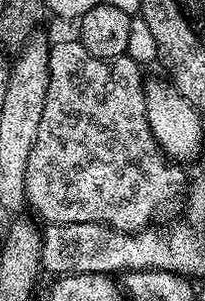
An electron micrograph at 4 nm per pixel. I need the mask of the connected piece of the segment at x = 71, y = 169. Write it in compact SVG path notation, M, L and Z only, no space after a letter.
M77 39L71 41L54 41L50 46L50 58L48 59L48 91L44 99L44 116L40 118L36 131L36 143L32 143L32 155L28 155L28 167L26 168L26 204L32 210L39 213L46 225L63 225L64 223L100 223L113 229L119 229L121 233L137 233L149 226L150 221L157 213L162 212L183 200L188 189L188 176L181 164L171 161L162 148L158 146L156 135L152 135L152 127L148 123L148 111L146 110L146 86L144 84L143 66L134 62L131 57L118 57L115 61L105 61L82 46Z

